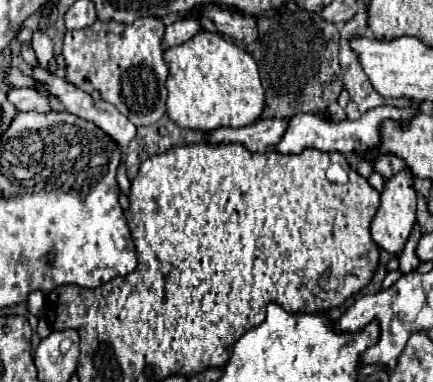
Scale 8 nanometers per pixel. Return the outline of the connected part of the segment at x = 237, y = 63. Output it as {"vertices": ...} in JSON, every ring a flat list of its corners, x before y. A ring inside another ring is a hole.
{"vertices":[[199,31,189,41,167,49,163,59,169,67,167,115,179,127,207,133,219,127,245,127,259,119,265,95,255,59,243,47,219,33]]}

